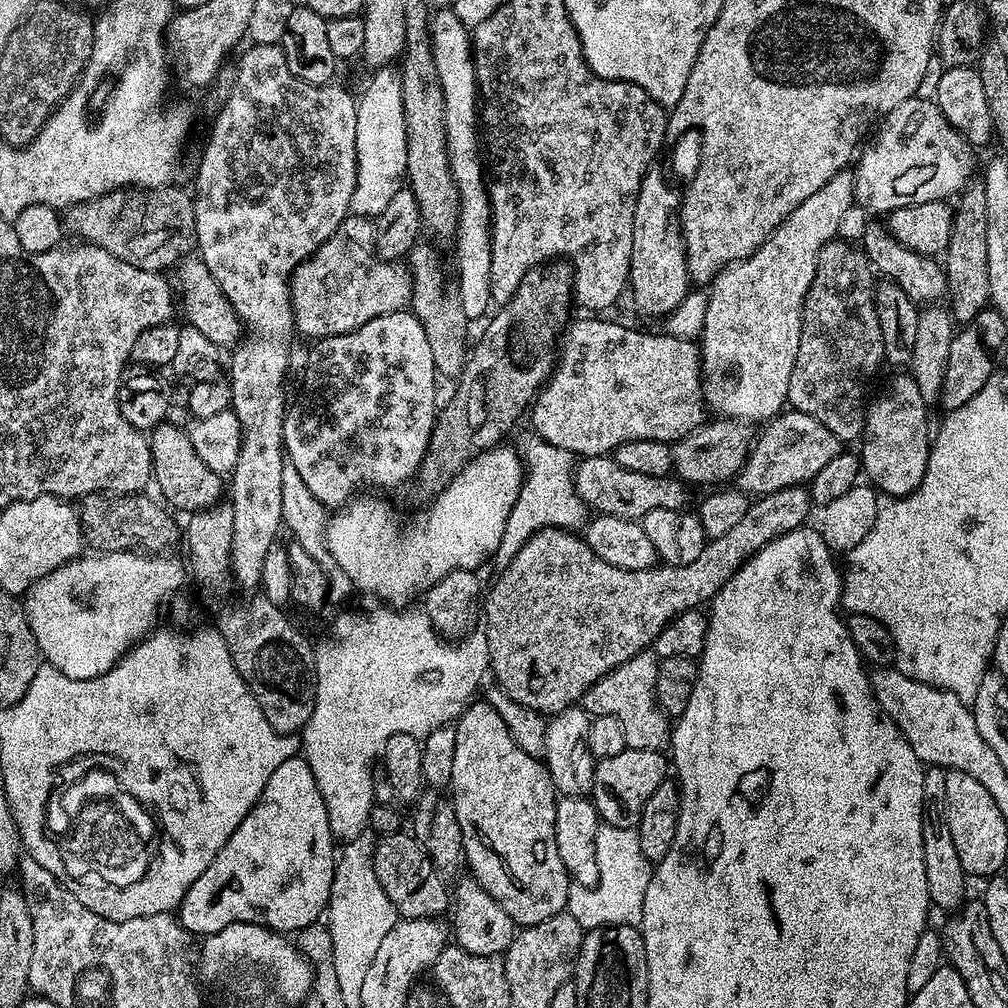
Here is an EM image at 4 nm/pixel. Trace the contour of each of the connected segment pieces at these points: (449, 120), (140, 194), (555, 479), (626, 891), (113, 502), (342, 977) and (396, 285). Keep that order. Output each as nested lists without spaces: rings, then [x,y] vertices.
[[[440,10],[431,17],[430,31],[432,34],[432,65],[436,67],[436,81],[440,84],[440,90],[444,95],[444,133],[446,134],[446,142],[448,143],[448,161],[450,162],[450,170],[452,171],[452,177],[454,182],[458,186],[460,191],[460,221],[456,223],[456,235],[454,237],[454,245],[456,244],[456,288],[460,291],[460,301],[458,301],[458,307],[464,314],[465,321],[472,322],[479,316],[487,317],[490,309],[488,310],[488,304],[493,303],[492,291],[490,290],[490,250],[492,249],[492,207],[488,201],[488,186],[486,183],[486,170],[482,165],[480,152],[480,140],[478,137],[478,89],[476,87],[476,63],[472,60],[472,37],[469,29],[464,27],[463,22],[456,16],[455,11],[452,10]]]
[[[176,187],[115,188],[105,196],[73,204],[63,213],[63,231],[73,232],[81,241],[97,244],[138,270],[163,273],[163,268],[171,269],[191,257],[196,248],[193,197]]]
[[[529,435],[529,440],[518,444],[518,451],[524,462],[524,481],[520,487],[518,498],[510,510],[510,518],[506,518],[506,530],[502,534],[502,542],[498,546],[496,556],[510,558],[536,532],[544,528],[566,528],[580,530],[590,520],[588,505],[578,498],[576,493],[575,471],[578,463],[573,453],[562,450],[539,436]]]
[[[601,822],[598,826],[598,834],[594,840],[594,848],[597,850],[598,880],[592,888],[573,883],[568,889],[568,907],[566,911],[586,930],[594,928],[609,928],[610,926],[630,926],[635,928],[642,922],[642,902],[646,902],[646,886],[650,886],[654,866],[642,854],[639,834],[636,828],[623,828],[622,826],[610,826]]]
[[[148,494],[86,496],[79,501],[78,511],[85,545],[100,554],[133,550],[145,554],[164,554],[167,553],[167,548],[174,547],[182,540],[182,528],[181,525],[176,525],[176,516],[163,503],[155,504]]]
[[[372,828],[362,830],[357,838],[340,848],[336,868],[330,873],[326,927],[332,943],[334,975],[338,978],[338,990],[342,992],[343,1000],[356,996],[356,1000],[362,1002],[362,981],[370,971],[370,962],[374,962],[374,953],[398,919],[390,898],[386,898],[386,890],[382,890],[382,882],[378,882],[378,874],[374,874],[377,841]]]
[[[350,214],[316,248],[316,253],[302,261],[292,272],[288,286],[288,295],[292,306],[292,322],[297,333],[309,336],[309,341],[324,340],[328,336],[346,334],[350,330],[358,330],[358,326],[366,326],[370,318],[378,318],[382,314],[401,311],[409,303],[412,295],[412,273],[403,263],[384,260],[376,252],[374,242],[373,221],[367,216]]]

